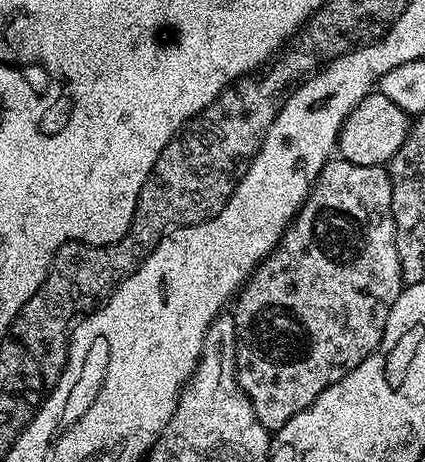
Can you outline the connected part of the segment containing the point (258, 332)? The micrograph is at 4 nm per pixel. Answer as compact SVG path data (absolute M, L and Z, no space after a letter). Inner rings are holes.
M330 159L323 167L321 174L318 175L305 202L298 209L297 216L285 229L281 242L253 270L253 274L250 275L235 298L237 309L234 308L232 314L233 321L237 325L237 382L247 395L249 402L255 407L255 415L259 419L259 423L263 423L263 427L270 431L281 429L283 423L287 423L287 419L291 419L302 413L307 407L311 407L311 403L315 403L315 399L319 399L319 395L323 395L323 391L331 383L343 379L343 375L347 375L355 367L359 367L359 363L363 363L363 359L367 359L367 355L371 355L379 347L387 327L387 315L391 315L391 307L395 307L402 291L401 264L397 250L397 229L393 225L393 212L391 211L391 179L388 168Z

